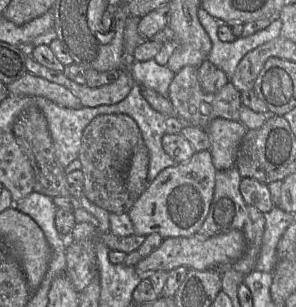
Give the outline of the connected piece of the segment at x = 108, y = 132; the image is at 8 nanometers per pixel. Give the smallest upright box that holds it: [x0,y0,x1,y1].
[78,114,144,214]

